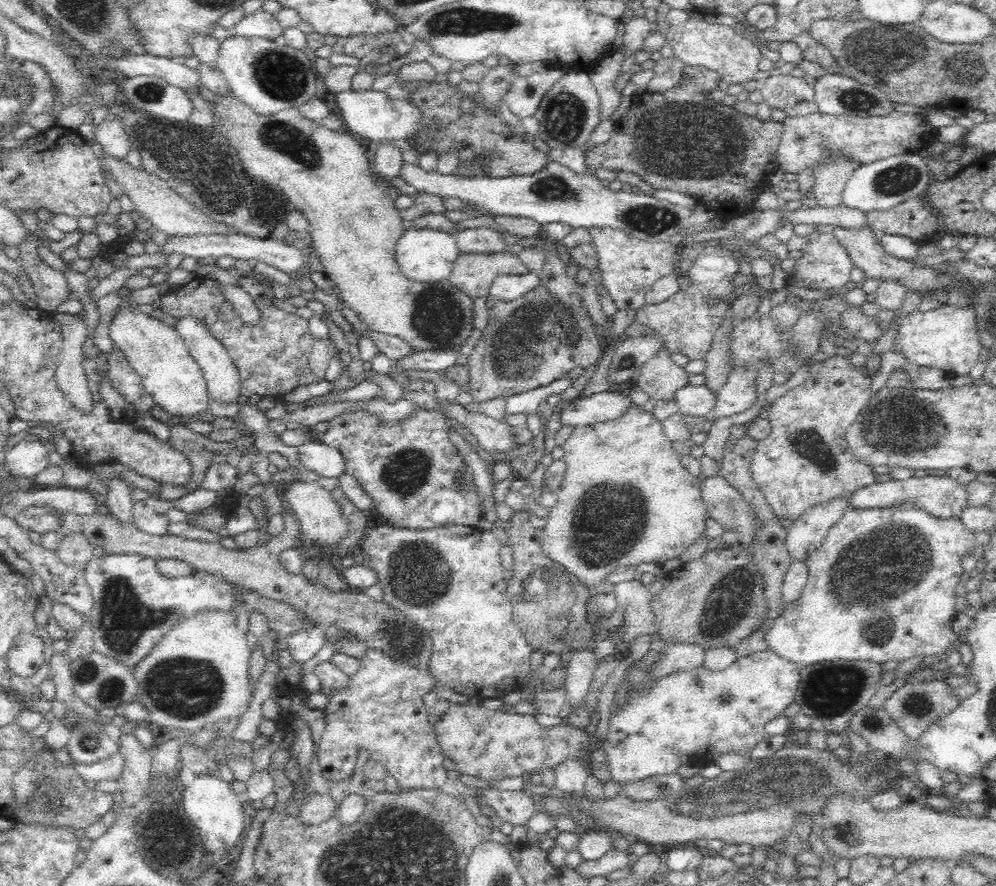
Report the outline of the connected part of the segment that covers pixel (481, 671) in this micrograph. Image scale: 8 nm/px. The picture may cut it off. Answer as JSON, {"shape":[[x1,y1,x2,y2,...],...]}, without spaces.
{"shape":[[378,524,370,526,363,530,363,536,359,541,358,550,368,561,368,565,372,568,376,575,376,583,382,589,383,601,390,604,393,608,400,610,403,616,418,626,426,636,432,641,432,655,430,660,430,675,434,680,448,686,458,692,458,694,468,695,474,694,481,699,501,699,509,692,521,690,521,684,526,675,530,672,530,655,533,649,529,646,528,640,514,620,514,609,508,593,508,580,506,579,505,570,501,564,500,548,502,544,491,530,485,530,476,526,464,526,462,524,444,525,443,527,434,527,429,529,413,529,412,527,400,527,400,525]]}

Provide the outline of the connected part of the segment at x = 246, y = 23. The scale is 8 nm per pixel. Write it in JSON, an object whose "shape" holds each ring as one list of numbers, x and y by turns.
{"shape":[[260,7,252,14,244,15,235,26,234,32,247,37,256,35,280,39,283,34,283,27,276,19,276,15,272,15]]}

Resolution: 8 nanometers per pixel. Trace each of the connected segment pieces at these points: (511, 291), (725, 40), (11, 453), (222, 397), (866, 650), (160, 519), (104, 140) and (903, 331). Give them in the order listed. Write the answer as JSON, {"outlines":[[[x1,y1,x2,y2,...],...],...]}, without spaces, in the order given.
{"outlines":[[[537,272,500,273,492,280,488,294,498,300,514,300,538,281,540,276]],[[700,13,686,14,678,23,670,25,666,42,675,56,686,65,702,65,721,74,728,84,745,84,752,81,758,72,758,60,762,53,756,45,744,39,727,25,702,22]],[[36,438,20,440,4,453,4,463,13,475,23,482,30,482,36,474,50,466,48,444]],[[194,315,177,316,171,319,174,319,172,323,173,327,184,339,187,351,200,368,200,373,204,378,209,397,226,403,236,402,238,396,240,396,238,372,229,359,224,345,212,335,210,329,208,329,208,325,204,324,203,321]],[[904,497,895,505,880,505,874,508,848,507,843,515,831,526,828,534,813,550,804,565,808,571,808,580,801,598,784,608,782,615,770,626,767,635,769,650,776,652,786,660,799,665,814,664,816,661,846,659,872,659,884,664,886,661,898,659,904,661,914,656,928,656,943,653,951,642,959,638,951,629,956,619,956,588,961,585,963,561,971,556,976,548,976,533,973,533,958,517,939,517,920,507,912,497]],[[148,497,145,500,132,499,132,521,136,528,150,534,164,534,170,522,164,518,163,512,168,508,168,502]],[[110,110,104,120,94,126,93,141,102,146,104,153,121,160,124,160,131,150,123,118]],[[948,303,933,310,920,310,918,306,912,312,902,312,901,306,895,309,881,307,871,318,881,334,890,330,894,332,891,351,902,354,906,363,938,368,944,373,961,376,969,375,970,370,980,360,980,317,975,309,956,307]]]}

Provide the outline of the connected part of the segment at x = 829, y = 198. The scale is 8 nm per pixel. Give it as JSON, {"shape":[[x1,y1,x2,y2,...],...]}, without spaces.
{"shape":[[837,159,821,167,817,171,812,187,814,206,832,208,842,205,843,186,858,166,860,166,858,163,848,163,844,159]]}

